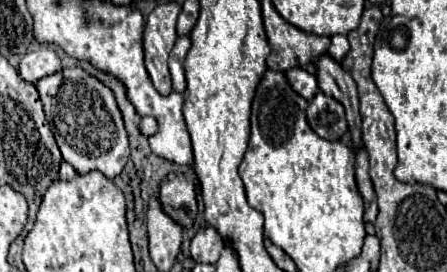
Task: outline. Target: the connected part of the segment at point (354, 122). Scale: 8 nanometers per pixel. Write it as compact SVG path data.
M323 55L317 61L317 81L319 89L325 95L331 95L337 99L347 113L347 123L349 131L355 143L355 151L361 147L361 115L359 115L359 97L357 97L357 85L353 77L339 65L335 63L329 55Z

